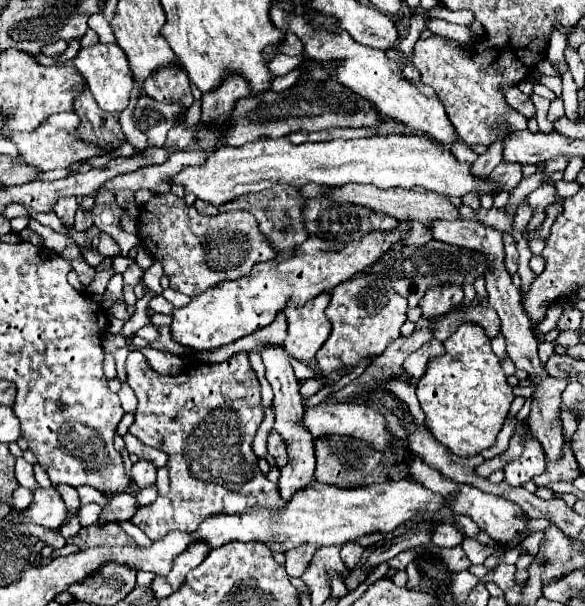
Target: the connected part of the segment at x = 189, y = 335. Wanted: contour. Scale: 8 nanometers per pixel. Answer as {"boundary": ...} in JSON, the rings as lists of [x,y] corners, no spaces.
{"boundary":[[[399,222],[391,232],[373,230],[357,242],[331,242],[317,236],[309,236],[301,246],[291,252],[283,252],[269,262],[257,264],[249,276],[235,282],[223,280],[213,288],[191,298],[183,308],[173,310],[171,336],[181,346],[193,348],[195,352],[215,350],[231,344],[255,330],[271,324],[279,310],[285,308],[289,300],[303,304],[321,292],[333,290],[337,284],[353,278],[371,264],[375,264],[383,254],[395,248],[409,232],[407,222]]]}

